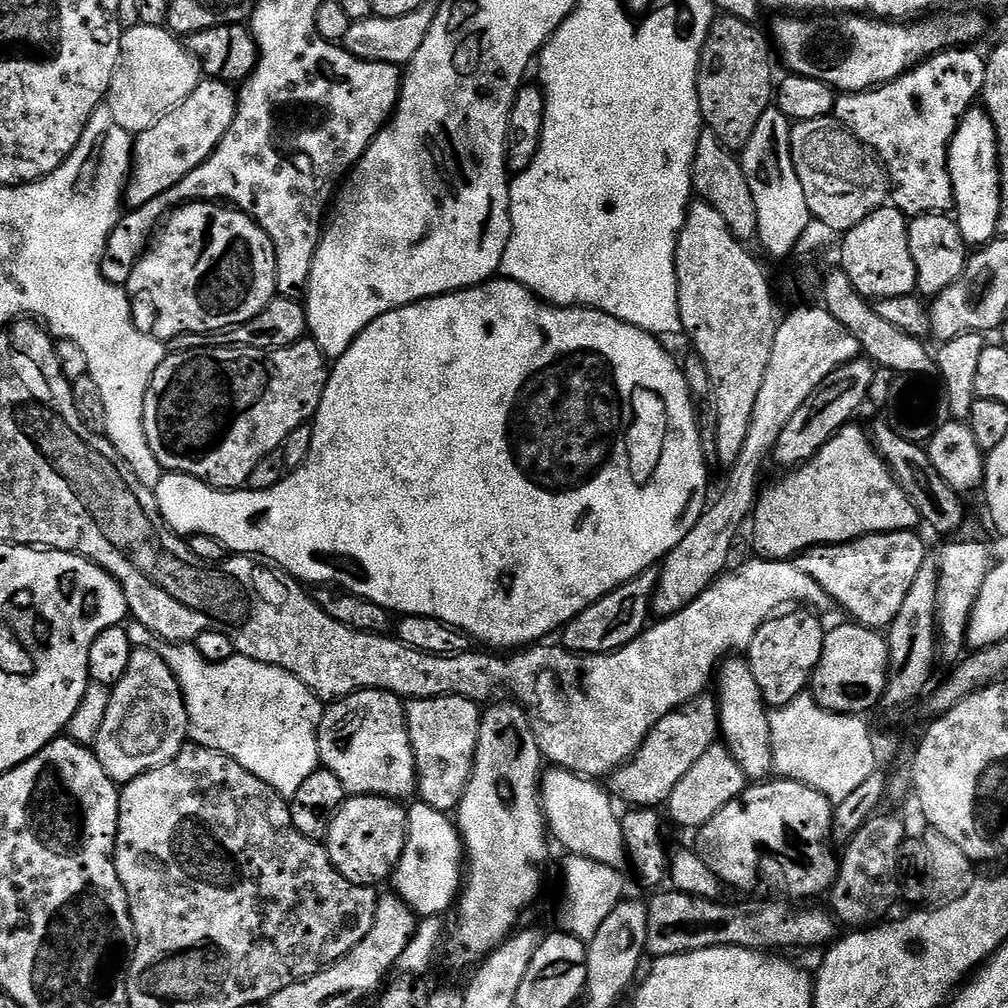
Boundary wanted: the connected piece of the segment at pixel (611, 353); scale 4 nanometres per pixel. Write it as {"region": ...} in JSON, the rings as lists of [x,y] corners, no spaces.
{"region":[[[493,278],[482,284],[476,284],[472,288],[461,288],[458,292],[447,292],[445,296],[431,296],[428,300],[420,300],[417,304],[407,304],[398,310],[390,310],[382,314],[331,365],[328,373],[328,381],[322,394],[322,402],[318,406],[312,425],[312,441],[310,442],[310,454],[302,466],[289,471],[278,486],[270,490],[253,492],[251,490],[225,490],[222,488],[211,488],[206,482],[202,482],[193,476],[187,476],[181,472],[165,472],[154,490],[156,501],[160,507],[160,513],[165,524],[172,529],[175,535],[181,538],[194,536],[209,536],[227,546],[229,553],[243,554],[253,558],[265,556],[273,560],[277,569],[283,570],[295,580],[303,582],[308,586],[339,586],[346,592],[353,592],[355,596],[366,598],[370,602],[378,602],[378,606],[387,608],[389,613],[400,616],[425,616],[426,618],[438,618],[443,624],[451,628],[459,628],[467,632],[473,641],[482,643],[492,650],[516,650],[521,646],[532,646],[543,636],[551,632],[559,633],[565,624],[569,624],[575,616],[582,614],[586,606],[598,602],[606,594],[610,594],[616,588],[620,588],[626,582],[630,582],[638,574],[646,569],[659,565],[669,552],[690,534],[690,530],[700,520],[706,505],[709,503],[708,496],[708,468],[709,461],[704,458],[704,451],[700,445],[700,428],[696,425],[696,409],[693,405],[686,378],[678,360],[675,360],[661,341],[650,332],[643,332],[640,328],[630,326],[610,314],[600,312],[596,308],[562,308],[555,304],[546,304],[540,297],[533,294],[526,286],[507,278]]]}

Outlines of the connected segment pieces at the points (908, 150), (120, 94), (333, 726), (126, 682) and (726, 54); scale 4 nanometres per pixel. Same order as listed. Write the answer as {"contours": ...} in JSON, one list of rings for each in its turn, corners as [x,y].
{"contours":[[[[957,46],[917,64],[897,80],[890,80],[866,92],[837,95],[835,119],[849,128],[863,144],[871,148],[884,165],[890,185],[890,200],[897,210],[911,218],[929,212],[948,214],[954,208],[954,186],[948,169],[948,147],[960,120],[977,103],[986,82],[986,60],[971,47]]],[[[139,23],[120,37],[120,56],[108,87],[106,106],[122,130],[139,134],[142,130],[150,130],[158,118],[170,114],[174,106],[197,88],[201,79],[199,62],[167,27],[155,28]]],[[[377,688],[351,692],[349,696],[343,696],[341,700],[325,707],[318,734],[320,762],[332,771],[338,782],[342,782],[348,796],[386,796],[390,800],[404,802],[407,801],[407,796],[417,795],[416,763],[414,750],[410,746],[408,723],[404,717],[405,707],[405,701],[401,697]]],[[[155,647],[136,648],[130,658],[130,666],[126,666],[126,674],[122,674],[122,678],[111,689],[106,718],[102,718],[102,726],[98,730],[94,751],[98,762],[102,762],[102,770],[106,770],[106,774],[110,774],[117,785],[126,785],[134,778],[173,760],[184,749],[189,736],[188,707],[170,666]]],[[[727,14],[717,15],[712,21],[706,42],[702,46],[702,54],[700,55],[700,65],[698,66],[698,102],[700,103],[700,119],[704,128],[714,130],[714,134],[718,134],[718,138],[727,148],[733,150],[742,150],[750,142],[750,134],[754,134],[754,126],[758,126],[758,118],[762,118],[762,114],[770,107],[774,100],[774,79],[772,80],[772,56],[774,60],[774,52],[770,47],[770,40],[767,35],[764,36],[756,29],[757,25],[751,20],[743,20],[737,16],[729,16]]]]}

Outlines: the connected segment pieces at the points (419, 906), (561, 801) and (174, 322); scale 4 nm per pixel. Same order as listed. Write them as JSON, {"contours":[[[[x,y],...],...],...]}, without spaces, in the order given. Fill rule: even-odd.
{"contours":[[[[416,802],[408,813],[408,841],[400,864],[396,867],[395,895],[411,906],[417,917],[443,917],[444,911],[457,903],[462,891],[462,869],[466,864],[466,847],[460,829],[447,815],[428,804]],[[461,867],[461,870],[460,870]]],[[[549,767],[540,777],[544,816],[555,843],[557,840],[562,847],[569,848],[571,855],[602,862],[607,868],[620,868],[626,860],[620,816],[612,809],[613,797],[596,784],[599,783],[595,779],[577,776],[564,768]]],[[[220,202],[184,204],[180,208],[174,209],[173,212],[169,212],[164,223],[160,225],[144,257],[134,266],[134,270],[130,274],[126,285],[126,291],[132,301],[133,320],[136,325],[143,331],[147,331],[148,335],[156,340],[171,342],[175,336],[184,336],[187,332],[220,332],[223,328],[225,330],[231,330],[237,328],[240,324],[250,322],[258,314],[262,314],[262,310],[277,295],[276,251],[266,234],[266,230],[262,230],[262,226],[258,226],[251,216],[247,216],[239,208],[225,206]]]]}

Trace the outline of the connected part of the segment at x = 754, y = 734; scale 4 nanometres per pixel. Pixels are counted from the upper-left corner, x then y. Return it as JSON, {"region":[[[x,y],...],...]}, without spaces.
{"region":[[[728,658],[721,663],[718,675],[714,680],[715,695],[718,697],[720,706],[720,736],[723,743],[731,750],[732,757],[742,766],[744,775],[752,782],[763,782],[773,775],[772,748],[771,748],[771,726],[768,721],[770,709],[764,703],[762,690],[758,690],[758,682],[752,673],[747,659]]]}

